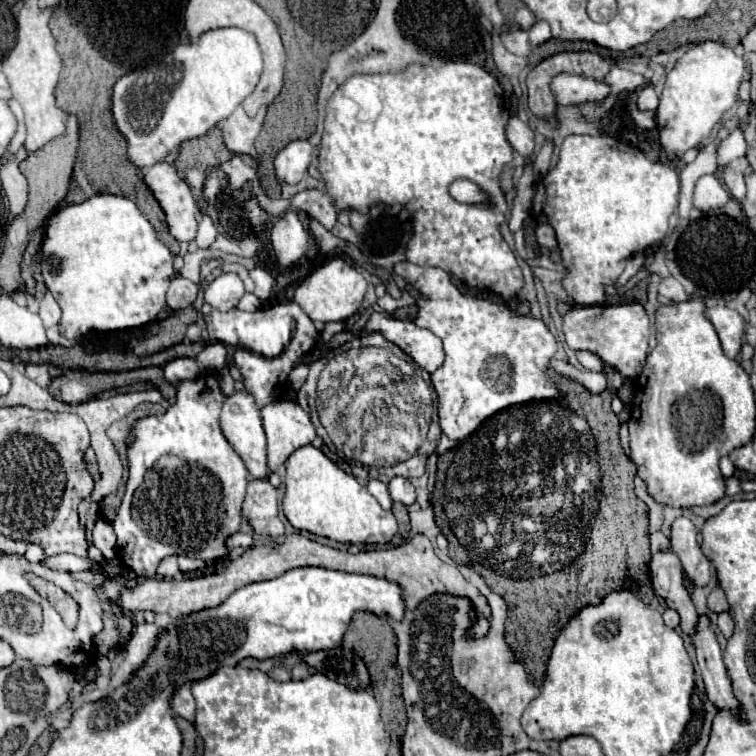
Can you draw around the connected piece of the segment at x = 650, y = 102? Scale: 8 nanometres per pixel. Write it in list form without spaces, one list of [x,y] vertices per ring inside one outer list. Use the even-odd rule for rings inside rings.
[[[646,85],[638,91],[638,109],[640,111],[656,111],[658,107],[658,95],[652,89],[652,85]]]

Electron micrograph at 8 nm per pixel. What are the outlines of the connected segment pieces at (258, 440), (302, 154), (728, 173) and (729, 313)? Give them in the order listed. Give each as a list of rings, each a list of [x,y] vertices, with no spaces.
[[[236,391],[232,393],[222,407],[220,413],[220,427],[228,443],[234,447],[234,451],[242,457],[246,469],[254,479],[268,479],[268,467],[266,467],[266,435],[262,429],[262,419],[260,419],[260,409],[254,403],[254,397],[246,391]]]
[[[292,141],[288,143],[274,159],[276,175],[284,183],[298,183],[308,171],[312,161],[312,145],[308,141]]]
[[[738,157],[722,167],[724,183],[736,201],[744,201],[744,197],[746,197],[746,183],[744,183],[746,167],[748,167],[746,157]]]
[[[716,305],[706,309],[706,317],[714,325],[716,333],[720,333],[720,343],[724,353],[730,359],[738,357],[744,339],[744,319],[738,315],[738,311],[728,309],[724,305]]]

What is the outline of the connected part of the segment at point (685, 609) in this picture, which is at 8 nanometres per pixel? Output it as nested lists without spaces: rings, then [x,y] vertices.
[[[672,549],[656,551],[652,555],[650,581],[652,581],[656,595],[660,595],[670,609],[678,611],[680,629],[692,637],[692,633],[696,631],[698,611],[696,611],[696,607],[682,583],[684,579],[682,579],[680,559]]]

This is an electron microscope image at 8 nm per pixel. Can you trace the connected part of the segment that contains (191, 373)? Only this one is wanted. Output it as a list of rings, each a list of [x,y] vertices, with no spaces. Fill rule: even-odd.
[[[172,359],[164,367],[164,375],[166,375],[168,383],[178,385],[182,381],[196,379],[200,375],[200,369],[198,369],[198,365],[196,365],[194,359]]]

